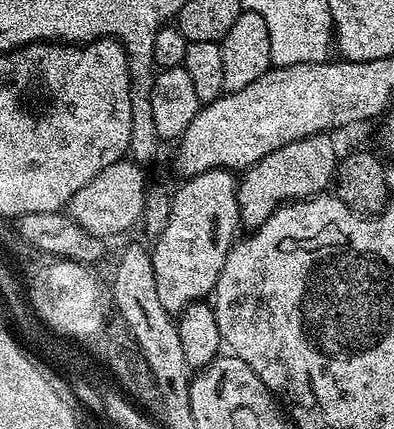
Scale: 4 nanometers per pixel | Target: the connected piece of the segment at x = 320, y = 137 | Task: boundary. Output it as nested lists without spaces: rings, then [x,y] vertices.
[[[328,133],[302,137],[298,141],[290,141],[282,145],[282,149],[274,149],[274,153],[266,153],[262,161],[247,168],[239,176],[236,184],[236,196],[238,197],[238,209],[240,210],[240,221],[245,228],[255,229],[262,226],[271,215],[289,201],[298,199],[313,199],[316,195],[323,195],[333,186],[336,178],[336,165],[338,154],[336,147],[332,144],[333,136]]]

